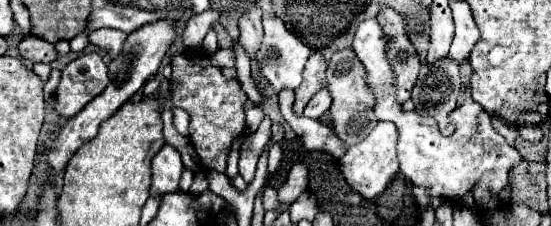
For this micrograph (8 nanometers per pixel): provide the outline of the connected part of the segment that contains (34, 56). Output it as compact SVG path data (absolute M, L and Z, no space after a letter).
M34 35L20 39L18 49L20 49L20 55L32 63L52 63L58 59L54 45L48 41L36 39Z

